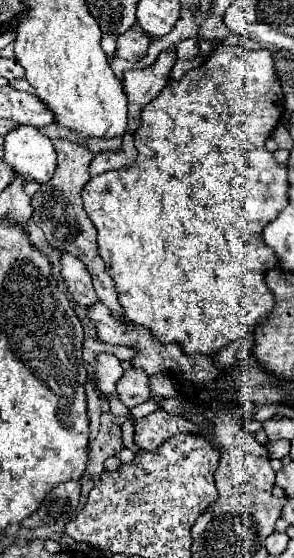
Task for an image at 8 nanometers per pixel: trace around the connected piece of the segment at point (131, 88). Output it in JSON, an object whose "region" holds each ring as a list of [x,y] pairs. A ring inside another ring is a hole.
{"region":[[[175,48],[163,50],[157,60],[145,70],[129,70],[123,74],[123,90],[127,94],[127,108],[129,108],[129,122],[127,130],[135,132],[141,124],[141,108],[149,104],[161,88],[167,84],[171,68],[177,62]]]}

